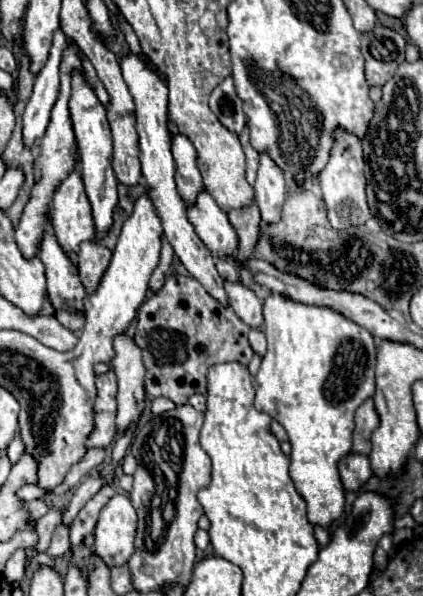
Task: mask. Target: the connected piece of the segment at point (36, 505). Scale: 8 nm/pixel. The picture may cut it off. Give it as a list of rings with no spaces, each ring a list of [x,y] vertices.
[[[31,500],[31,502],[23,502],[23,504],[27,504],[27,512],[31,512],[31,518],[35,518],[35,520],[39,520],[41,516],[47,514],[47,506],[43,500]]]

